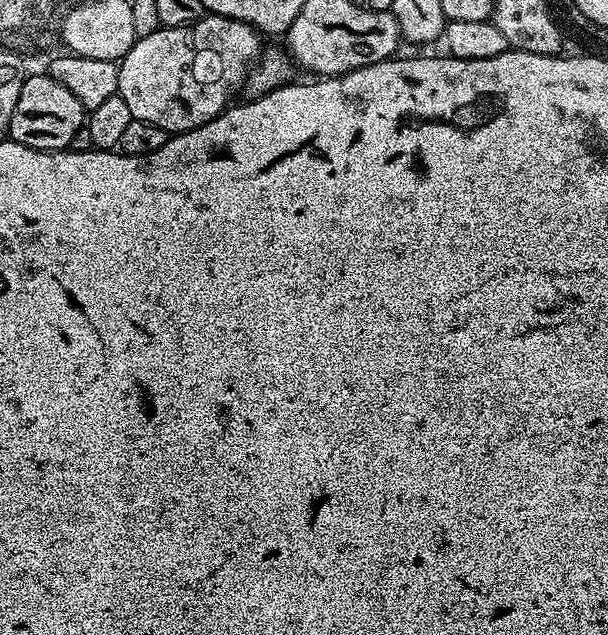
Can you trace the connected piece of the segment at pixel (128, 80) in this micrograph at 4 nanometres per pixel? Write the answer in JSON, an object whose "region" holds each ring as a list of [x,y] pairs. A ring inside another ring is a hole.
{"region":[[[204,16],[191,26],[168,26],[160,28],[144,38],[136,38],[133,48],[118,63],[119,95],[129,104],[132,118],[157,124],[168,135],[183,134],[198,126],[204,126],[227,109],[232,101],[231,93],[246,83],[251,67],[259,61],[260,31],[254,26],[232,18]]]}

